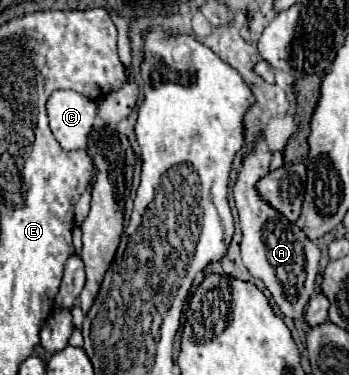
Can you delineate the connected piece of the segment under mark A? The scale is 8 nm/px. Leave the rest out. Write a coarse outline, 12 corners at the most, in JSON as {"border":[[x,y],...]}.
{"border":[[260,136],[234,186],[242,260],[284,316],[304,320],[320,250],[256,182]]}

